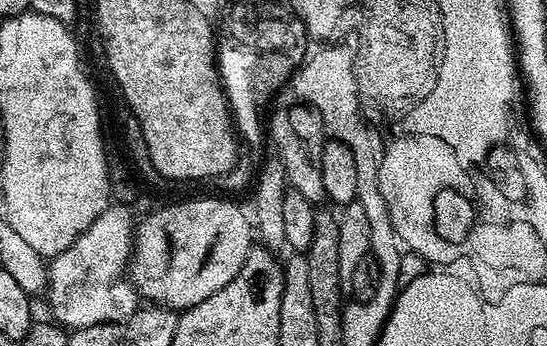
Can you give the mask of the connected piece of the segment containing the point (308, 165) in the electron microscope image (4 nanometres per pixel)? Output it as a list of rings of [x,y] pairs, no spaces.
[[[303,104],[287,106],[275,111],[267,120],[267,134],[275,147],[279,148],[277,156],[286,168],[288,185],[303,194],[312,204],[326,199],[324,182],[321,180],[321,152],[327,140],[322,116],[318,111]]]

